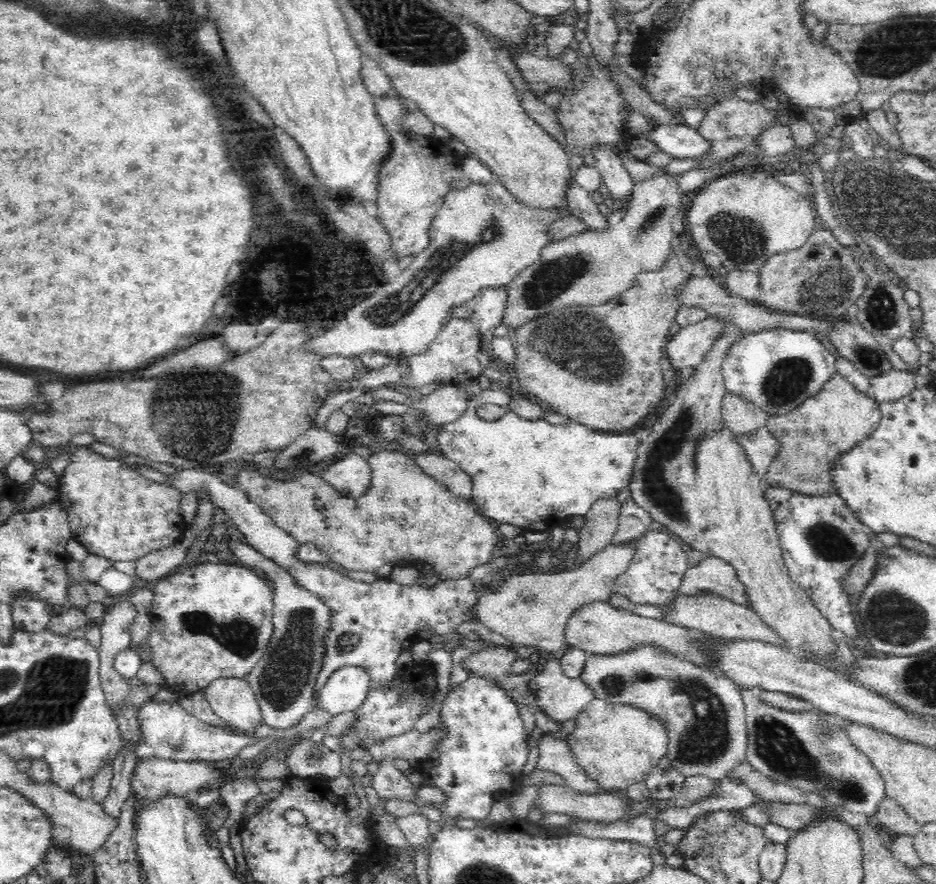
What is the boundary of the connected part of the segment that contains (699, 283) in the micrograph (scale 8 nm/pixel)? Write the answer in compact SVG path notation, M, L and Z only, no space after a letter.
M709 274L702 278L688 278L683 286L680 286L679 294L676 298L680 300L680 306L696 306L703 308L709 316L716 314L725 314L731 318L731 322L735 322L736 326L741 329L743 334L770 330L770 328L788 328L788 330L807 331L815 333L819 337L828 333L828 320L820 322L820 320L810 320L808 316L796 316L796 314L786 314L778 311L771 311L766 307L760 307L752 304L747 299L742 299L736 295L732 295L722 281L716 277L711 277Z

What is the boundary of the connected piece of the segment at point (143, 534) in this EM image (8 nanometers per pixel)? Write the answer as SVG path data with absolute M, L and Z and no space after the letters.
M80 446L60 480L57 497L69 516L73 538L81 542L89 554L115 564L136 562L148 552L167 548L178 540L186 524L178 509L182 495L170 485L136 474L121 458L108 460Z

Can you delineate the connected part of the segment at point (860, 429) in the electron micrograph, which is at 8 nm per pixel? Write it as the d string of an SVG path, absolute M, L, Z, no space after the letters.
M837 372L818 394L807 398L788 414L767 418L765 428L780 442L780 449L762 479L764 484L808 495L836 494L831 478L836 458L872 434L881 416L878 402L871 394L860 393Z

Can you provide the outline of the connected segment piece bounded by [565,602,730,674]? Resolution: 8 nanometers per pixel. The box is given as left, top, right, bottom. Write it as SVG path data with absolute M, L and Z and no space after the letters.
M609 602L586 603L580 607L580 610L576 610L576 614L573 614L570 622L568 622L565 640L570 647L584 650L588 655L615 655L616 653L639 649L640 646L652 645L658 649L668 650L668 653L674 653L681 659L687 659L702 669L718 672L718 674L721 674L723 670L719 670L715 666L717 648L720 643L730 641L703 631L673 626L665 620L642 618L621 607L613 607Z

